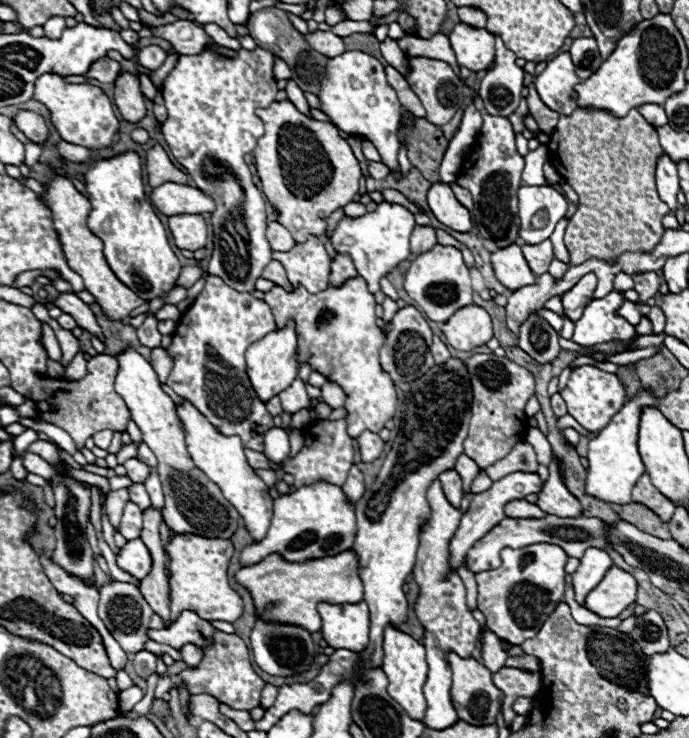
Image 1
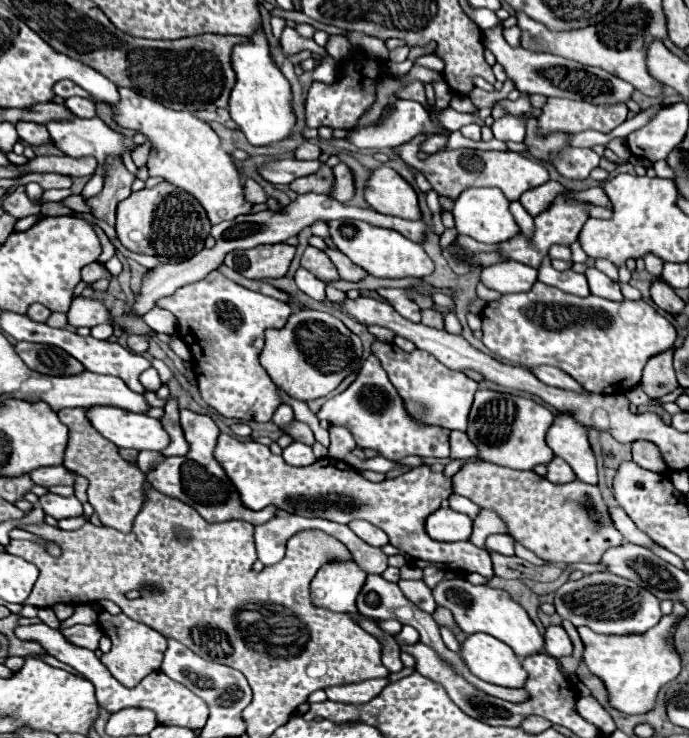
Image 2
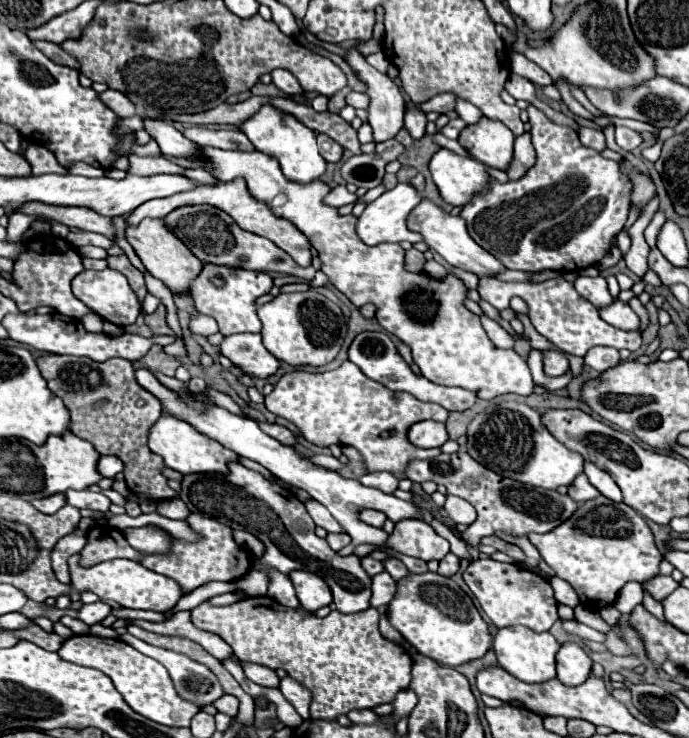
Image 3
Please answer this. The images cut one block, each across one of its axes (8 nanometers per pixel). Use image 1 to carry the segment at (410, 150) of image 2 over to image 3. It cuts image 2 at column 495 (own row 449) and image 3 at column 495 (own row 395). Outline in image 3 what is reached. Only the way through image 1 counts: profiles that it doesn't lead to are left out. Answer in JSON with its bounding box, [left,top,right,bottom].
[458,116,514,170]

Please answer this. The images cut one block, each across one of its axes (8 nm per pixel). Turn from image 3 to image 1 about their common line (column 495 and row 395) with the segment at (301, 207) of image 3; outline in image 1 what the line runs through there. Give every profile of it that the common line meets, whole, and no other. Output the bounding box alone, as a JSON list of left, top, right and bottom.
[262,276,398,438]

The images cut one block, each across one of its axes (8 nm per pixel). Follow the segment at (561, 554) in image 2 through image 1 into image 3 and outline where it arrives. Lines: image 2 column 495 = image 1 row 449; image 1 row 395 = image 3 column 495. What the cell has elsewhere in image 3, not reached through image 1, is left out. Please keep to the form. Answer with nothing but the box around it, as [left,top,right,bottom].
[406,450,576,544]

